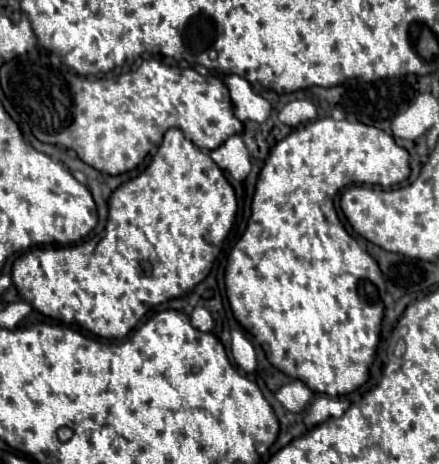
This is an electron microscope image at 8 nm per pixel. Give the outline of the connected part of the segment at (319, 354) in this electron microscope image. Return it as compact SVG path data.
M321 118L317 122L309 122L305 128L291 132L289 136L285 136L283 140L279 140L271 150L269 156L259 172L257 178L257 186L255 186L255 196L253 196L253 204L251 204L251 218L247 220L247 228L243 232L243 236L237 240L237 244L233 246L227 266L225 266L225 290L227 290L227 298L231 304L231 312L237 318L237 322L259 342L259 346L263 348L267 360L281 372L285 372L291 378L297 378L301 382L305 382L313 392L317 394L327 394L327 396L341 396L341 394L349 394L353 390L357 390L361 384L365 384L367 376L369 376L369 366L375 358L375 348L379 344L379 332L381 332L381 318L383 318L383 296L385 292L385 282L381 276L381 270L377 266L377 262L355 242L355 238L351 238L347 234L347 230L343 228L343 224L337 218L335 206L333 206L333 198L339 192L341 186L345 186L345 176L349 174L349 184L371 184L371 186L381 186L381 188L391 188L399 182L403 182L409 176L409 154L405 148L397 146L393 136L359 121L350 121L347 119L333 120L333 118Z

